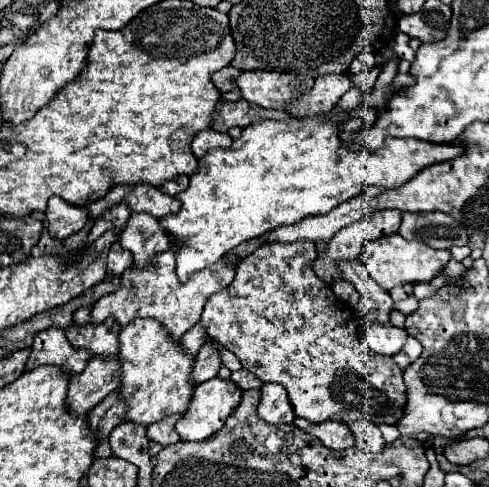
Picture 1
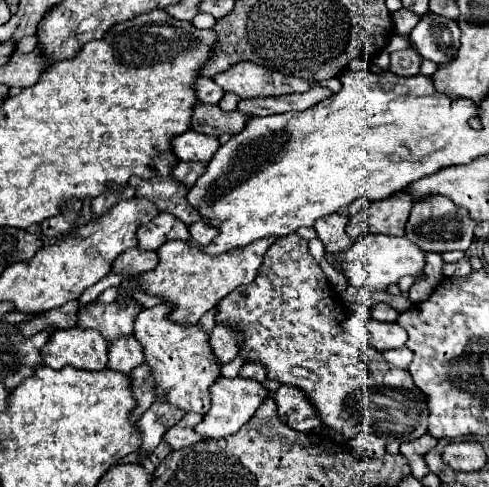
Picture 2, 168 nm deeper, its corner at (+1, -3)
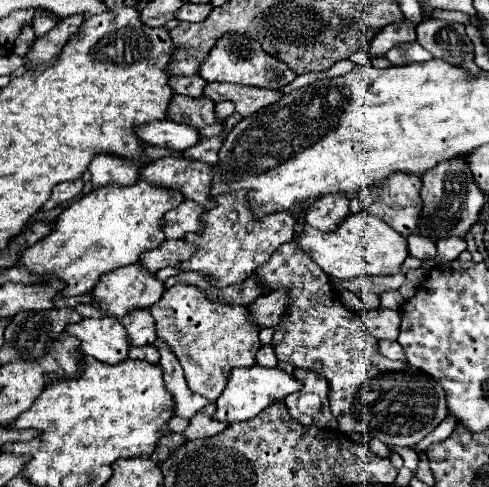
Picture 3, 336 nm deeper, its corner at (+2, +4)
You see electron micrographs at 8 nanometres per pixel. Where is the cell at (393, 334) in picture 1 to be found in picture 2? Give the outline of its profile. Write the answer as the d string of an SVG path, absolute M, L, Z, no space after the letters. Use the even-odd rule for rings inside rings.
M370 319L368 331L372 335L372 339L370 339L372 347L380 353L390 351L390 349L398 349L398 347L406 345L406 341L408 341L406 331L400 325L394 325L394 323L382 323L382 321Z

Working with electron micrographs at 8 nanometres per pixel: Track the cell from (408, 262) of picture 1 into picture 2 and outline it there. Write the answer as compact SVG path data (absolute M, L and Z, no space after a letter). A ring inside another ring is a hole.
M364 235L336 259L346 271L348 283L364 287L368 291L386 291L390 285L398 283L398 279L406 275L420 277L426 265L426 255L416 243L412 243L406 237L388 237L388 235Z

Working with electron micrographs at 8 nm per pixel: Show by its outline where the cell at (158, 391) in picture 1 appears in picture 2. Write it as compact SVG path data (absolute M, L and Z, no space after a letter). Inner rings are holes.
M156 305L142 309L134 321L134 337L142 345L144 361L150 367L156 381L156 397L166 397L166 403L182 409L184 413L206 413L210 409L208 387L218 379L220 367L210 355L206 335L198 325L178 327L166 319L166 307Z

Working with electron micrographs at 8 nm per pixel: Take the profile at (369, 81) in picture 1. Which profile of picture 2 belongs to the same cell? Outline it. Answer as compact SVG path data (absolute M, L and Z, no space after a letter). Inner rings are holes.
M236 63L222 75L216 75L214 81L230 93L236 93L240 99L254 97L278 97L286 93L304 93L312 85L328 87L333 93L340 90L341 83L336 77L316 83L298 77L286 77L278 71L254 65L254 63Z

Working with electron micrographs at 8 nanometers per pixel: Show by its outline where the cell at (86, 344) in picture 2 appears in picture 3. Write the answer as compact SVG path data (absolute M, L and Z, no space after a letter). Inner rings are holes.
M83 318L65 328L67 334L81 340L81 352L105 364L119 364L129 354L129 336L115 318Z

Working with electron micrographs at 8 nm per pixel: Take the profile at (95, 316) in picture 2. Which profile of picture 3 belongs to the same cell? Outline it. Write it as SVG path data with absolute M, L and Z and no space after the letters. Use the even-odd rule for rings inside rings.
M141 264L119 268L101 278L95 292L95 306L103 308L115 318L123 318L135 308L149 308L161 300L165 286L153 272Z

